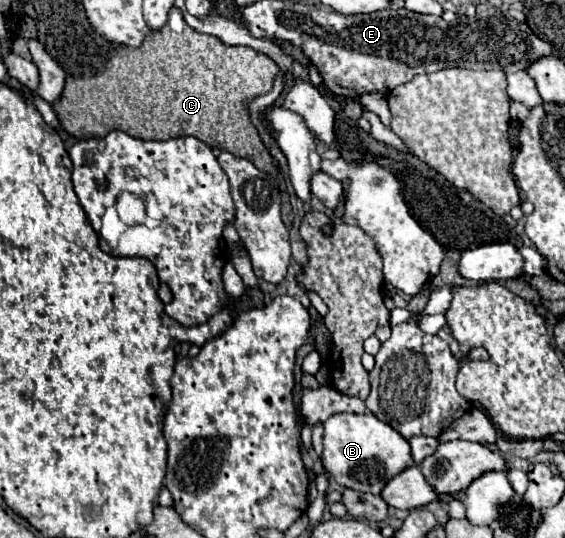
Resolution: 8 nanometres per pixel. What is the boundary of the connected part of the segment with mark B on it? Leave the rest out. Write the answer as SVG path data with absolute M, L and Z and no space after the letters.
M372 412L330 416L324 422L322 444L324 450L320 454L320 460L324 472L330 474L330 478L338 484L360 492L380 494L390 478L414 464L410 458L408 440L404 440L392 426L380 422Z

